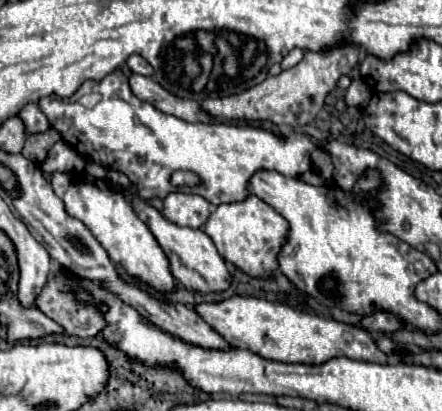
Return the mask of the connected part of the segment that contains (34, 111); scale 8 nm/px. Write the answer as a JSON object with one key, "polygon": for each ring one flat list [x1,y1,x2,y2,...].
{"polygon":[[36,102,24,106,24,110,20,110,18,114,24,124,26,124,26,134,32,134,32,132,46,132,50,128,48,124,48,118,44,116,44,112,38,108]]}

